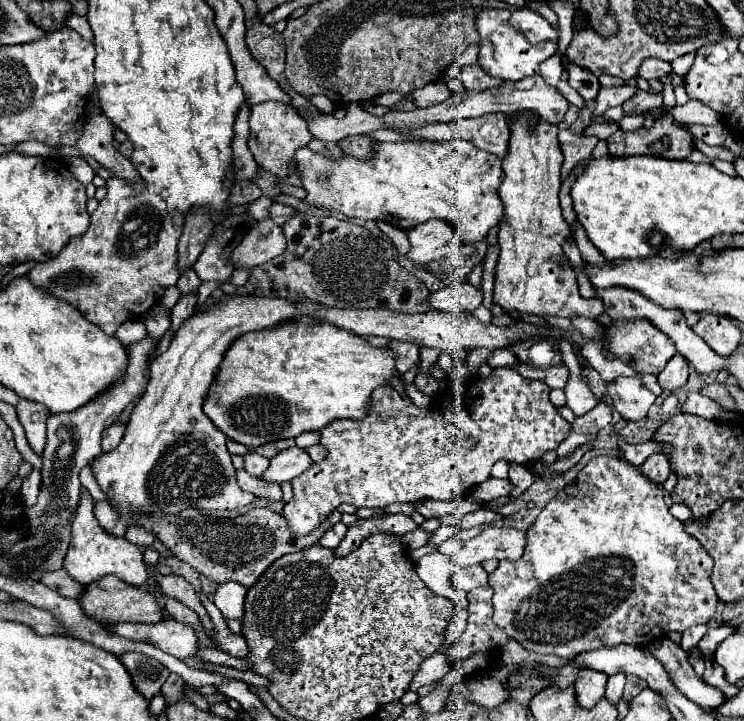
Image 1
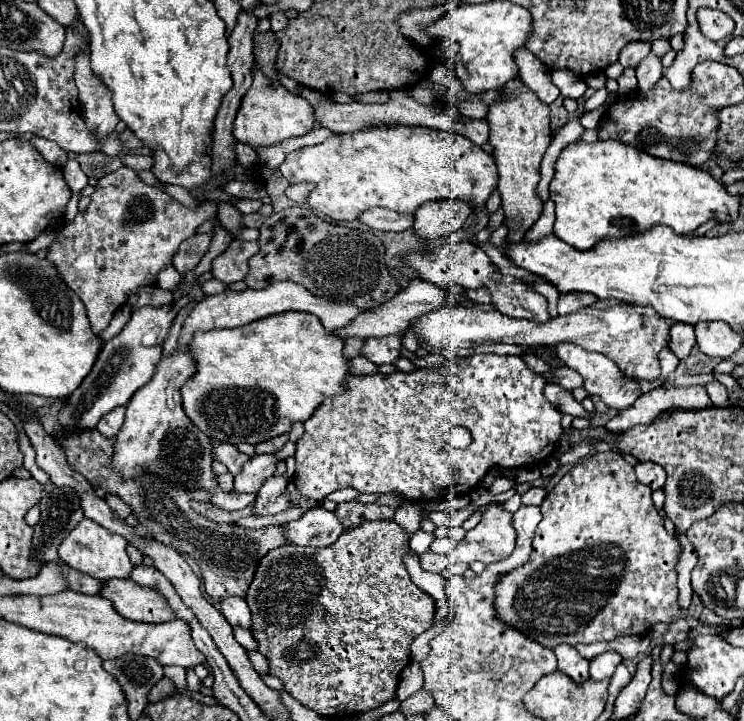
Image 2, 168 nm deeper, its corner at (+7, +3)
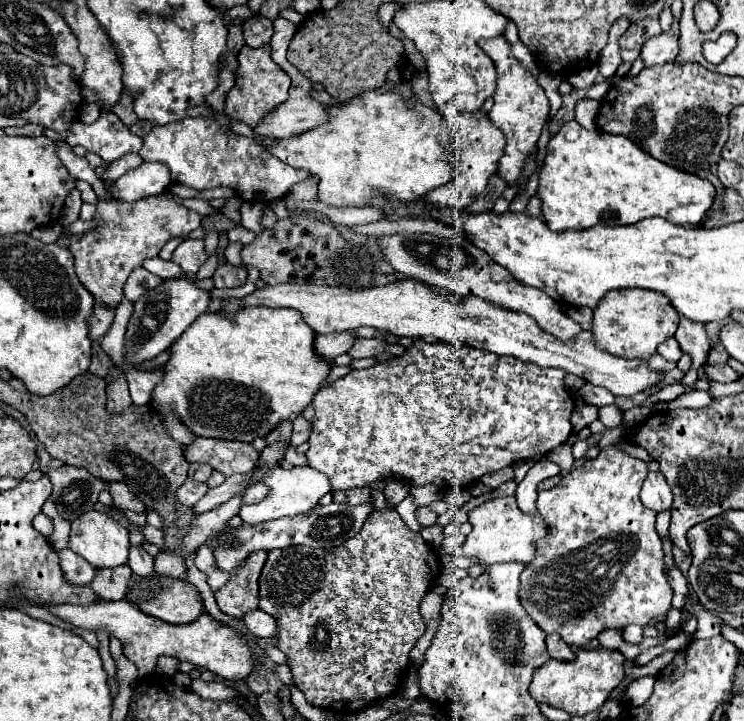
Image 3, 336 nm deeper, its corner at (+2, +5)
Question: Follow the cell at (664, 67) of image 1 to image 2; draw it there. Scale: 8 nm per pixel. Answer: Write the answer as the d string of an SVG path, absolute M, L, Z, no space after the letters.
M628 43L622 49L622 55L618 57L620 65L634 69L650 53L650 47L652 47L652 43Z

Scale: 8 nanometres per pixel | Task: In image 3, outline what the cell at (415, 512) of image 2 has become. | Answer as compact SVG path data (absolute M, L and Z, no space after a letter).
M421 485L421 487L411 487L411 497L417 507L427 507L437 499L443 499L443 491L437 485Z

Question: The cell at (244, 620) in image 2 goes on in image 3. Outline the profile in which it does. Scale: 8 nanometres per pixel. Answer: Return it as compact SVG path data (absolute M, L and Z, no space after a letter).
M253 609L253 611L245 613L243 615L243 623L257 637L273 637L275 631L277 631L275 619L269 617L267 613L263 613L261 609Z

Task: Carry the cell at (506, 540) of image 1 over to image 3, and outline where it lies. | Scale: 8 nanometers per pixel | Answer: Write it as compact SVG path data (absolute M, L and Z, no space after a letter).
M499 497L499 499L487 499L479 507L475 507L469 513L469 523L473 525L473 531L467 535L467 541L461 549L465 557L475 557L485 565L491 563L509 563L509 561L521 561L521 563L531 563L535 555L535 543L545 537L545 523L543 517L537 515L527 515L523 513L515 497Z

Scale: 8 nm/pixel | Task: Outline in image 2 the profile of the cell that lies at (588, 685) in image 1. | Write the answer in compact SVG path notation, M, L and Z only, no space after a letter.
M566 643L558 645L552 649L556 659L558 659L558 669L562 673L566 673L568 677L572 677L576 683L582 683L586 681L586 677L590 675L588 673L588 661L584 657L578 655L578 651Z

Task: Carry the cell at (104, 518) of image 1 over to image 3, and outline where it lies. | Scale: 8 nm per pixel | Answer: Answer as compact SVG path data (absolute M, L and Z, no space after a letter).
M111 483L109 485L109 493L113 497L113 505L121 511L129 509L129 511L135 511L135 513L143 513L143 503L127 489L127 485L123 483Z

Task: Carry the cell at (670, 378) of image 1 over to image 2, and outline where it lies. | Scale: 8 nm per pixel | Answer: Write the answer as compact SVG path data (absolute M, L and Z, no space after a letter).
M666 347L662 353L660 353L660 369L662 369L662 377L668 377L674 373L674 369L678 367L680 359Z

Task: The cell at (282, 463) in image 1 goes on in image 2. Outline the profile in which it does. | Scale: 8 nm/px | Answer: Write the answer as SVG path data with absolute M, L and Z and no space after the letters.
M254 455L250 457L242 471L234 477L234 493L258 493L262 483L274 475L278 459L274 455Z

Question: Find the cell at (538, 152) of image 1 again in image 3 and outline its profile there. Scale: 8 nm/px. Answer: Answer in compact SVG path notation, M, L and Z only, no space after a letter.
M495 37L489 41L481 41L479 47L495 61L497 67L497 89L493 93L495 105L493 109L487 113L487 119L505 135L505 149L503 155L499 159L499 177L505 179L505 183L509 187L517 187L517 193L523 193L525 185L527 185L527 177L523 175L525 163L529 157L535 155L537 151L537 141L539 135L549 119L549 99L545 95L545 91L541 89L541 85L529 75L529 71L511 55L509 43L505 37Z

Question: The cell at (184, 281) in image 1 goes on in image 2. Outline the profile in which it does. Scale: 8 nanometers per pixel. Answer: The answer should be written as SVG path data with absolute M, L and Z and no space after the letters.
M208 233L208 235L192 235L190 239L182 241L182 247L178 247L178 253L172 259L172 265L176 267L176 271L180 275L196 269L196 265L208 251L210 239L212 239L212 235Z

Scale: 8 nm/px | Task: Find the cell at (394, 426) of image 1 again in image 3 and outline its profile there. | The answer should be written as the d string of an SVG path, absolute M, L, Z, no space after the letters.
M417 339L413 343L413 347L409 347L401 357L385 361L385 363L377 363L369 369L353 369L349 375L345 375L345 377L333 381L331 385L323 387L313 397L315 419L311 421L309 451L307 451L305 457L309 461L309 467L327 475L333 491L367 487L369 483L379 481L379 479L387 479L387 477L399 477L413 487L429 485L429 483L433 483L437 487L441 487L441 483L449 483L451 487L471 487L485 473L499 471L507 465L515 465L515 463L525 461L525 459L545 457L551 449L555 449L555 447L559 447L561 443L567 441L567 437L573 431L571 413L575 409L575 403L573 403L573 397L569 395L569 391L563 385L563 377L565 377L565 373L559 371L559 369L543 369L539 365L517 361L515 357L497 355L483 349L469 347L469 345L467 347L465 345L463 347L453 347L449 343L439 343L439 341L437 343L427 343L423 339Z

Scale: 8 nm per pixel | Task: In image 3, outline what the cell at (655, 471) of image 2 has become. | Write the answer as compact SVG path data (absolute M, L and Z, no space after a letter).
M661 471L647 473L647 479L643 481L643 489L641 489L641 501L645 507L653 511L663 511L671 507L673 495Z

